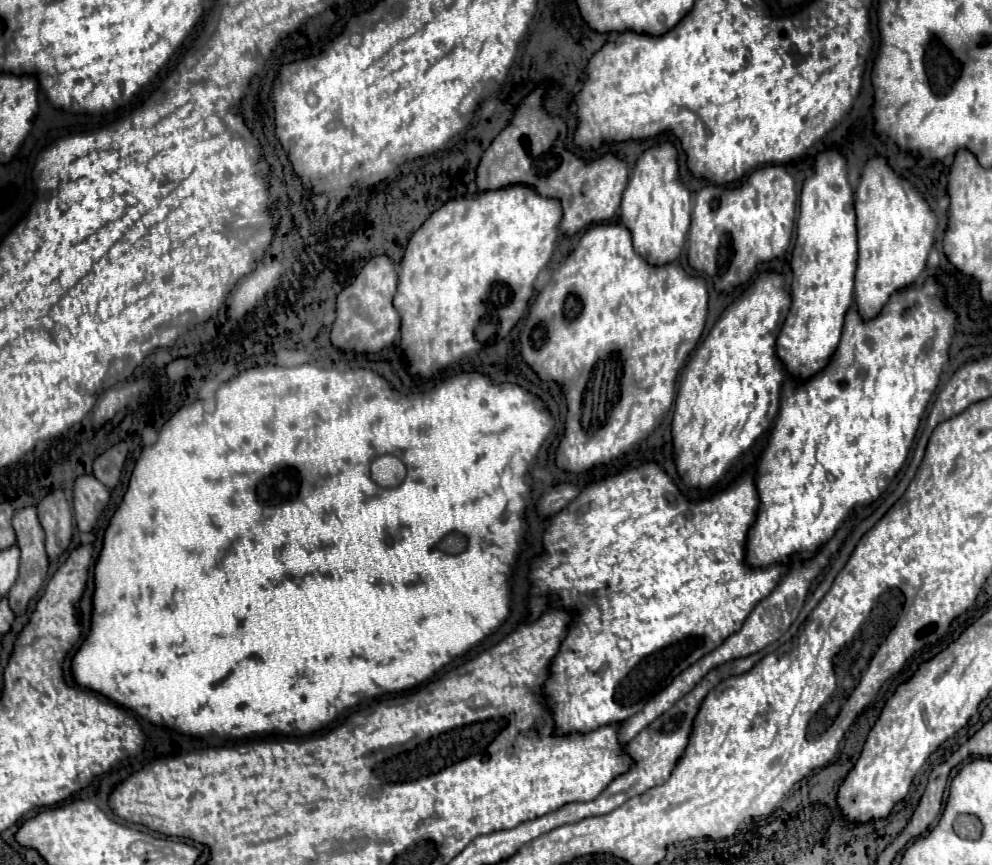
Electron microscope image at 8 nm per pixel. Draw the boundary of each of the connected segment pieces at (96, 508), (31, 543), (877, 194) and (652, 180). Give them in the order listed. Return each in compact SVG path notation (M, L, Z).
M80 476L74 484L74 516L80 532L94 530L100 510L108 504L110 494L94 476Z
M28 506L28 508L22 508L20 512L16 512L14 520L12 520L12 526L16 530L16 540L18 540L16 544L18 544L20 552L22 552L22 556L20 556L20 576L18 576L16 584L12 586L12 592L8 592L8 602L10 602L10 610L18 616L18 614L26 612L28 602L42 588L44 578L48 574L48 558L46 558L46 550L44 550L44 530L42 530L42 526L38 522L34 506Z
M872 156L862 170L856 190L856 218L858 270L854 302L864 318L872 318L882 310L894 292L918 280L926 268L938 222L936 214L922 198L918 188L910 180L898 176L888 164L886 156Z
M660 142L644 150L622 196L620 218L628 228L632 228L636 252L648 256L648 260L656 260L656 264L664 264L664 260L676 260L680 256L690 226L690 190L680 180L678 158L678 150L672 142Z

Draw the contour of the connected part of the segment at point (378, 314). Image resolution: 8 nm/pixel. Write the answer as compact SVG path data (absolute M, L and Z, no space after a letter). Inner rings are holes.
M374 256L370 258L356 280L346 286L338 294L336 304L336 322L332 324L332 344L340 350L352 350L352 352L378 352L384 346L390 346L396 342L400 334L400 314L396 312L392 304L392 296L396 292L396 266L388 256Z

